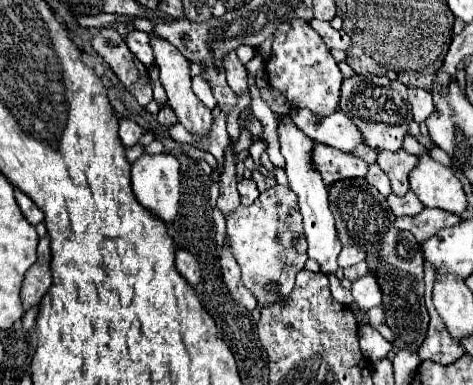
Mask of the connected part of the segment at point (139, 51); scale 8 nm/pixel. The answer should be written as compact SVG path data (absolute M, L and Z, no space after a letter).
M130 30L130 34L126 36L126 46L130 48L130 52L144 66L154 64L154 52L152 52L152 46L150 46L150 34L140 32L140 30Z

